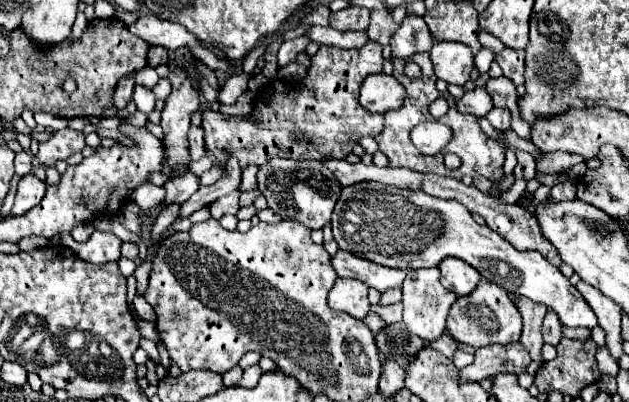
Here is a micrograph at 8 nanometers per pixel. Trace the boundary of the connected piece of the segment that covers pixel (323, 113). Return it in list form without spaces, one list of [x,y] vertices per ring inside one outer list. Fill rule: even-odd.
[[[367,41],[361,49],[339,49],[339,47],[319,47],[317,55],[311,59],[309,75],[301,83],[287,83],[287,81],[271,81],[255,99],[253,117],[257,121],[239,119],[239,117],[227,117],[215,111],[203,113],[203,131],[205,131],[205,145],[209,153],[225,163],[229,155],[235,155],[241,163],[241,167],[247,165],[263,165],[271,155],[279,157],[295,157],[295,159],[345,159],[353,145],[361,137],[375,137],[383,131],[383,115],[369,113],[359,105],[359,89],[367,75],[381,73],[383,69],[383,57],[381,57],[381,45]]]

